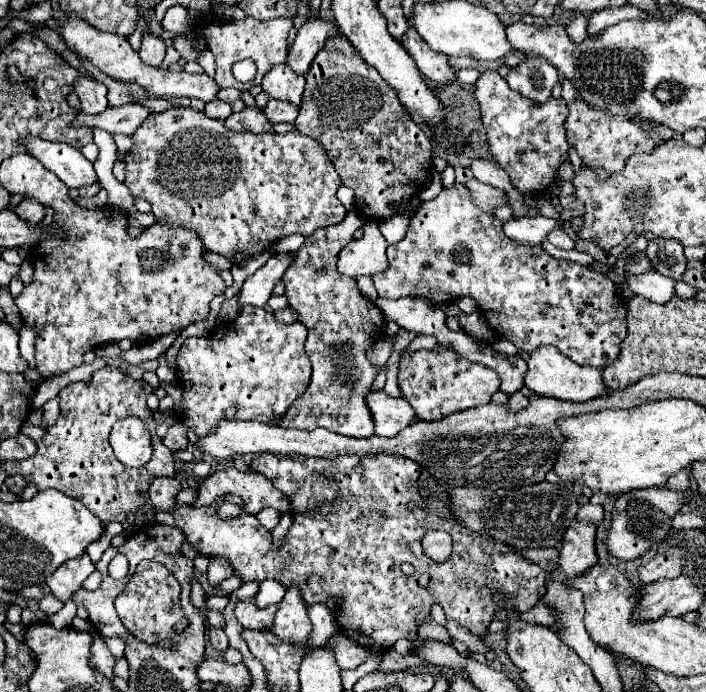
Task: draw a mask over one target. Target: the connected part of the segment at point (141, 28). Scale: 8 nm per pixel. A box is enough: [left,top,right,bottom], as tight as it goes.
[128,15,147,52]

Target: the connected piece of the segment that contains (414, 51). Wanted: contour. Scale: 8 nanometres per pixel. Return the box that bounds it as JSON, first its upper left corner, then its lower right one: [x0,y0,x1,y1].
[402,28,456,84]

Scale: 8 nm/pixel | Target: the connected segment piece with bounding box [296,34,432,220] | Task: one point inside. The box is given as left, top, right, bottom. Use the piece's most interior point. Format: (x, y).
(379, 152)

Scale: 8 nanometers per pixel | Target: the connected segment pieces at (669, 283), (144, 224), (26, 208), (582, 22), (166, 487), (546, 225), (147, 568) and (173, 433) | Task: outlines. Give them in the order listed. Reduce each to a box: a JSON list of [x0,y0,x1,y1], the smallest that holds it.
[[624,270,676,304],[128,212,156,228],[14,200,44,224],[568,14,588,42],[150,478,182,512],[504,216,564,246],[116,560,186,644],[162,422,188,450]]

